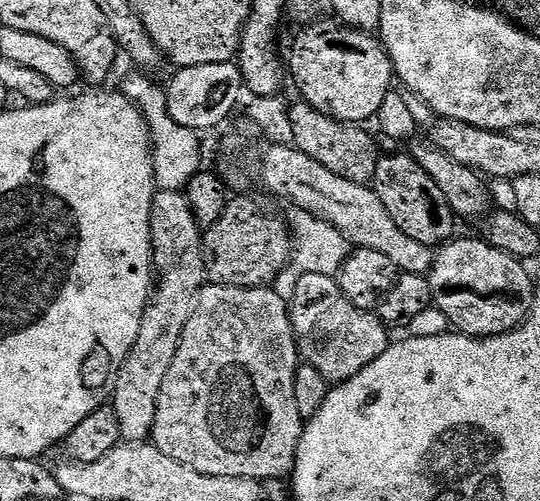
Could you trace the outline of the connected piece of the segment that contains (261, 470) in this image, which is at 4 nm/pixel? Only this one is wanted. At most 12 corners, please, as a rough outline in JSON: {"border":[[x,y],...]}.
{"border":[[203,285],[150,441],[286,479],[305,425],[289,302]]}

